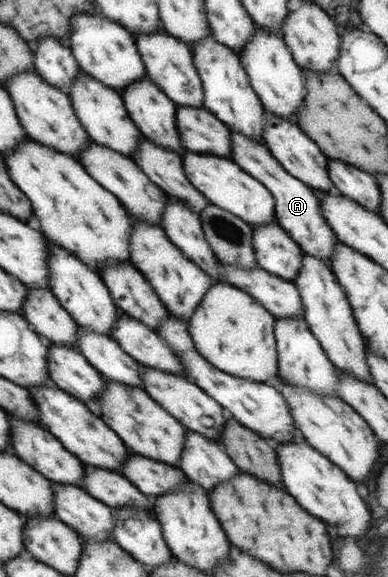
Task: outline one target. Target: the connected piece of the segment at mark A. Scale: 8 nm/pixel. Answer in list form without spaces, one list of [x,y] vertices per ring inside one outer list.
[[[230,133],[232,141],[231,159],[247,173],[257,178],[273,194],[275,198],[276,221],[289,237],[296,241],[305,254],[317,256],[330,268],[330,259],[338,241],[336,233],[329,227],[326,219],[321,215],[320,201],[317,194],[300,179],[293,177],[277,161],[265,144],[255,141],[246,135]]]

